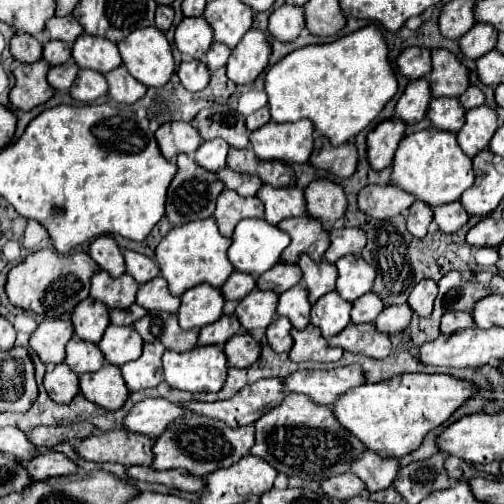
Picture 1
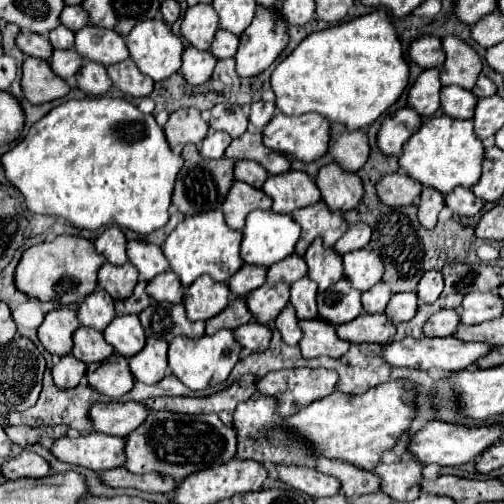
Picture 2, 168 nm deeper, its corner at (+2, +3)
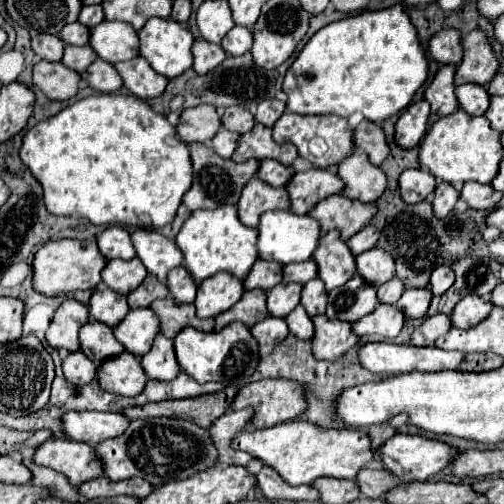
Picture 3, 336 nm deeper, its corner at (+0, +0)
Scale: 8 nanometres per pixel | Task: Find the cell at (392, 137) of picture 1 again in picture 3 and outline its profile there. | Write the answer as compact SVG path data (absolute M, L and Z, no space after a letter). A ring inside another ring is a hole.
M425 99L409 105L395 123L395 143L401 149L417 147L421 135L425 135L427 119L429 119L429 103Z

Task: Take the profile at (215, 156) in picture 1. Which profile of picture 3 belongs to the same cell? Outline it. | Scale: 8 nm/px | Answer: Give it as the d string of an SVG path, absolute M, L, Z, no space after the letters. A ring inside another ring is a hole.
M223 127L217 131L217 135L213 137L213 151L223 157L223 159L229 159L237 147L237 133L233 131L225 131Z

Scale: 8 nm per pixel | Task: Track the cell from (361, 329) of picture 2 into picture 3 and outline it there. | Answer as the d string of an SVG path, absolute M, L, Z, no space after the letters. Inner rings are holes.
M377 305L373 313L365 315L363 319L353 323L353 333L363 335L383 335L383 337L397 337L403 327L403 313L393 305Z

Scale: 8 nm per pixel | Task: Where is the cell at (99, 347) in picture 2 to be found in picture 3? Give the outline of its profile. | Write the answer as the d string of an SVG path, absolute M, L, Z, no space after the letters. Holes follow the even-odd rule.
M87 323L79 331L81 351L95 363L101 365L105 359L119 355L125 347L117 343L113 337L113 329L105 327L103 323Z

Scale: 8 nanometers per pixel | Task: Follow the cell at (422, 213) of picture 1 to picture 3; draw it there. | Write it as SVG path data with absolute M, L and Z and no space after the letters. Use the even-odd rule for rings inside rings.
M439 183L435 187L435 199L433 199L433 213L437 219L443 219L451 213L455 207L455 201L459 199L459 191L449 183Z

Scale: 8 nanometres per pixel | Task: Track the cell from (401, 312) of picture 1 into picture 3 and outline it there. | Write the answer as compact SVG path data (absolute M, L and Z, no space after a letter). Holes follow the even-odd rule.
M427 287L425 289L407 289L401 295L401 299L395 303L395 307L401 309L407 319L421 319L429 309L431 297L433 295Z

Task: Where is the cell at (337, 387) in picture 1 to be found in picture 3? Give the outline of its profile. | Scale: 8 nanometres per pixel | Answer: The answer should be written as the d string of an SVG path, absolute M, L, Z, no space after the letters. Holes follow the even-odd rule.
M263 379L257 383L247 383L241 387L241 391L237 393L237 399L233 401L231 409L243 409L243 407L253 407L255 415L251 419L251 423L261 429L261 427L273 427L291 419L297 419L305 413L307 409L307 387L301 385L299 381L291 381L291 379Z

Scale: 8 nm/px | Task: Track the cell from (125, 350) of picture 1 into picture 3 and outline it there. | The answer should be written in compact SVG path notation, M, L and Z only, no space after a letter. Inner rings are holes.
M149 309L129 311L125 319L113 329L113 333L115 339L123 343L125 351L141 357L149 351L153 337L157 335L157 319L153 319L153 313Z

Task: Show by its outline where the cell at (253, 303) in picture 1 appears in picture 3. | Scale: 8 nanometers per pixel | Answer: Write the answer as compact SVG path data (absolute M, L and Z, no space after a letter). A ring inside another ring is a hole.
M279 283L267 291L267 311L273 317L285 317L299 305L301 285L299 283Z

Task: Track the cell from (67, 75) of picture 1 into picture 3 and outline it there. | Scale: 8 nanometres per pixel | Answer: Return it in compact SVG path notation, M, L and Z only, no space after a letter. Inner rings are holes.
M65 45L65 53L63 53L61 63L65 67L77 71L77 73L83 73L95 59L97 59L97 55L89 45L85 45L85 47L69 47L69 45Z

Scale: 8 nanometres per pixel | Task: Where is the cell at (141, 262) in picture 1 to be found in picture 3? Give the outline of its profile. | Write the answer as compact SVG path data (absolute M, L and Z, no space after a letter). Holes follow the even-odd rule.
M135 231L131 235L137 257L143 261L145 269L157 279L165 281L167 273L183 263L183 255L173 241L157 231Z

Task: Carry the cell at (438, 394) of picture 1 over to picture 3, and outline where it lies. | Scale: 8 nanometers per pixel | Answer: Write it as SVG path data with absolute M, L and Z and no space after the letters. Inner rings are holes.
M301 419L285 421L265 429L247 427L245 431L241 431L241 435L237 435L237 439L233 439L233 447L255 455L263 463L269 463L291 485L313 483L317 477L355 479L357 473L365 465L369 465L375 457L367 433L349 427L323 429L311 421L301 421Z

